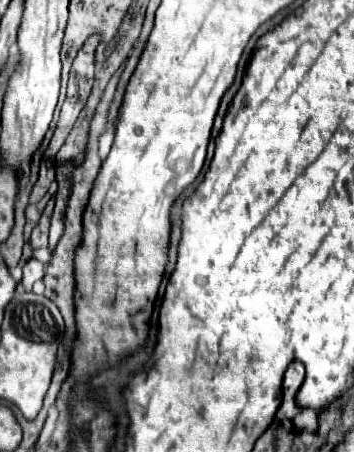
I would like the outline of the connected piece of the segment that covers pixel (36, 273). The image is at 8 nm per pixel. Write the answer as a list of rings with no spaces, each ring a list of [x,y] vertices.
[[[30,259],[26,265],[24,265],[24,277],[22,277],[22,287],[26,291],[32,291],[32,285],[36,281],[40,281],[44,277],[44,267],[38,259]]]

